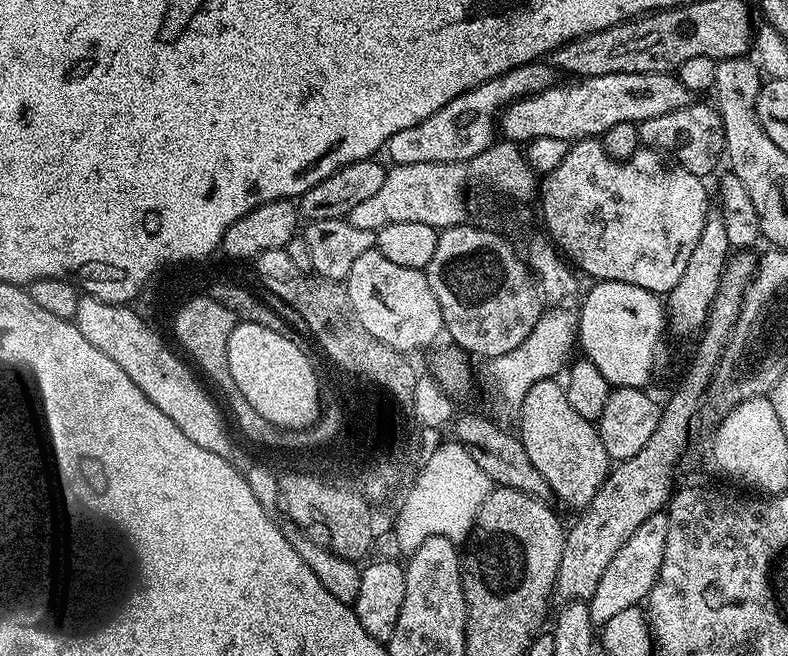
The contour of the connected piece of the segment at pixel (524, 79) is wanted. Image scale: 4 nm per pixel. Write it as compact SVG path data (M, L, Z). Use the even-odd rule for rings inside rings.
M547 63L519 64L506 74L495 76L494 79L479 84L469 92L463 92L458 98L446 102L442 110L418 122L418 126L406 126L406 130L398 130L398 134L394 134L386 145L389 161L392 164L461 164L464 160L482 154L482 150L489 148L497 139L498 113L515 100L522 100L525 96L533 96L551 88L554 83L552 75L553 69Z

